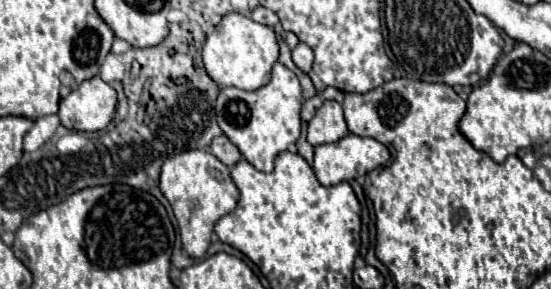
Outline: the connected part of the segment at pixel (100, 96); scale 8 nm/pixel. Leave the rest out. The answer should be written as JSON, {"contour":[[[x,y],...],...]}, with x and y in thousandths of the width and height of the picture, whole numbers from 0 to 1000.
{"contour":[[[169,266],[107,356],[107,405],[129,453],[183,453],[201,426],[209,363],[209,308],[183,266]]]}

